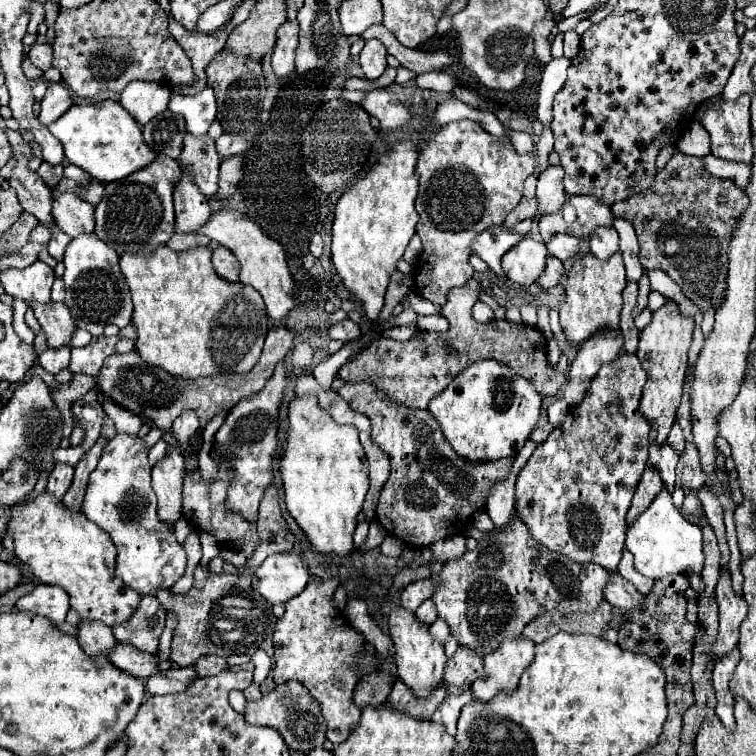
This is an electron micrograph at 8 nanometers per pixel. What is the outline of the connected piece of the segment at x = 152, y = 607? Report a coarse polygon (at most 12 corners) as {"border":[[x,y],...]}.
{"border":[[144,594],[124,624],[114,624],[118,642],[154,654],[166,610]]}

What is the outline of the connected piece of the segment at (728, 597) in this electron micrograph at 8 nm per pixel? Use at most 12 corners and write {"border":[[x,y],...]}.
{"border":[[720,570],[716,600],[720,630],[712,656],[738,644],[748,612],[744,596],[732,588],[732,574]]}

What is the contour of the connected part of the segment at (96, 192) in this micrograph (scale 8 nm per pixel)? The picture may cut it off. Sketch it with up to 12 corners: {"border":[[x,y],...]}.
{"border":[[90,180],[86,194],[80,194],[86,202],[96,206],[102,198],[104,184]]}

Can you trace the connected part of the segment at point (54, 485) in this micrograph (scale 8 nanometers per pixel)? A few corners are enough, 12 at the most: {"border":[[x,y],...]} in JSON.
{"border":[[56,462],[46,490],[62,498],[72,484],[74,466]]}

